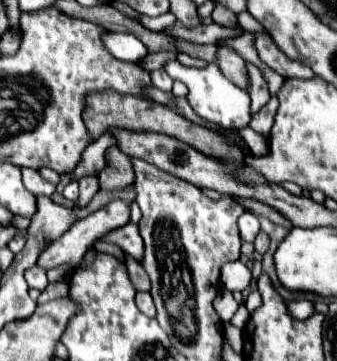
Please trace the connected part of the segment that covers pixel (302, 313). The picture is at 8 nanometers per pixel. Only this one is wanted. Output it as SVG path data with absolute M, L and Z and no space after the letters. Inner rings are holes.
M302 299L302 301L290 301L290 313L292 313L292 317L296 317L296 319L306 319L306 317L310 317L314 311L316 311L316 309L314 309L314 303L310 303L310 301L306 301L306 299Z

